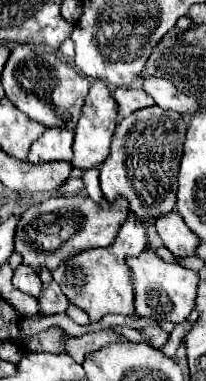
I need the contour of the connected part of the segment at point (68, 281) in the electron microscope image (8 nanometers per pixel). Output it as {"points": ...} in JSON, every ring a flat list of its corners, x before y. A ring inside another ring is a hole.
{"points":[[129,215,121,225,117,239,103,249,87,249,69,257,63,265,53,271,53,279,61,285,63,293,71,299,73,305,87,311,91,321,101,321,107,313,131,315,133,313,133,287,129,281,129,269,125,265,127,255,139,255,147,245,143,223,137,217]]}

